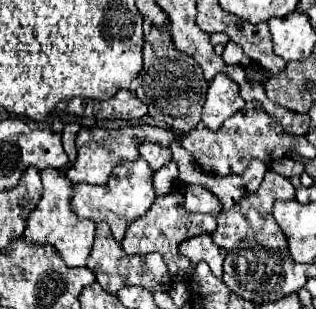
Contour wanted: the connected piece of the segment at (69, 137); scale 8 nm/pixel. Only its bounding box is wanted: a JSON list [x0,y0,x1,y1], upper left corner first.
[63,123,83,165]

